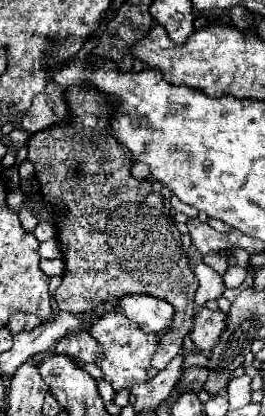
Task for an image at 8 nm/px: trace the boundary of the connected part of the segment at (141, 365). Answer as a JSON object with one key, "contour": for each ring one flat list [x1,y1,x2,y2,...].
{"contour":[[117,306,99,316,95,322,89,324,89,334,101,344,103,354,101,358,95,362,101,370,103,370,103,378,115,388,131,388,133,384,145,382,147,380,147,370,149,370,149,362,151,362,151,354,157,350,157,336,145,330,139,330,139,326,135,326,133,322,127,322,127,318,123,318,123,314,117,310]]}

